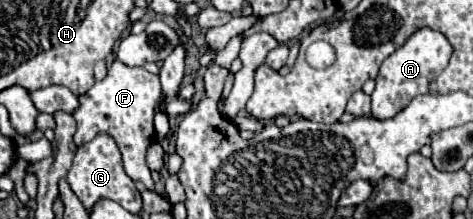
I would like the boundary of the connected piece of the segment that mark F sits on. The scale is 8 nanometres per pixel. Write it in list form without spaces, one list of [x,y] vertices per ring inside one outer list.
[[[115,61],[109,67],[107,77],[103,81],[97,81],[85,95],[79,97],[81,107],[73,113],[77,121],[77,131],[73,135],[75,145],[81,147],[101,131],[109,133],[123,153],[123,165],[127,175],[133,181],[141,181],[149,191],[155,191],[151,171],[145,163],[145,151],[151,145],[151,141],[155,141],[153,117],[159,103],[159,95],[159,75],[153,75],[143,67],[125,67],[121,61]]]

